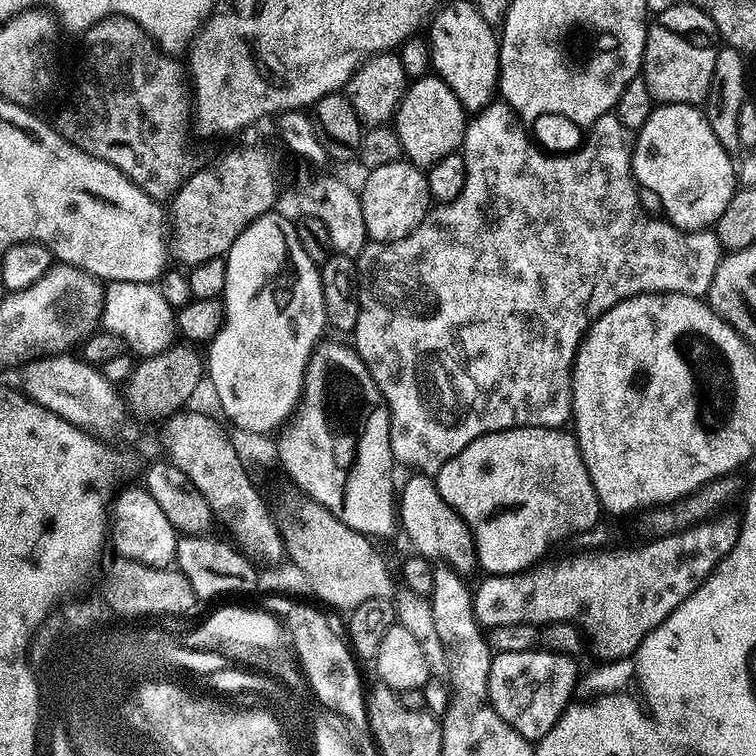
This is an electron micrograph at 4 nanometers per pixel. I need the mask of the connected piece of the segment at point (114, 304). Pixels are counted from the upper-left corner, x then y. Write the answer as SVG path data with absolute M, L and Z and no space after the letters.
M117 280L107 285L104 296L104 315L102 328L106 332L117 332L123 343L133 348L133 353L140 352L141 357L156 356L173 347L177 339L176 312L162 298L159 287L150 284L123 284Z

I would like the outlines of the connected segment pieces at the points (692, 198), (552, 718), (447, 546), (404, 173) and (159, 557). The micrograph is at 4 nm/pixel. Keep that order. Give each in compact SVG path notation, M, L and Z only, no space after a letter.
M660 104L653 107L650 118L635 133L632 150L632 175L645 193L653 192L664 207L663 215L669 224L682 232L708 230L730 206L730 198L738 190L738 168L733 157L714 138L708 117L699 107L690 104Z
M547 650L495 654L490 666L488 702L515 732L522 734L522 738L539 742L552 731L577 691L576 663L571 656L559 656Z
M423 474L409 475L404 489L398 492L398 524L404 527L408 540L419 555L427 556L433 562L453 568L458 573L477 571L476 543L464 519L444 501L436 489L436 481Z
M407 159L390 162L390 166L378 166L367 173L364 189L359 189L362 215L368 231L367 239L378 244L389 244L411 234L424 220L433 203L428 189L428 177Z
M143 486L132 488L114 504L114 515L110 520L110 544L116 547L115 555L125 560L142 562L142 566L155 568L169 567L176 558L178 533L170 526L170 518L158 507L158 502L150 498L148 489Z

